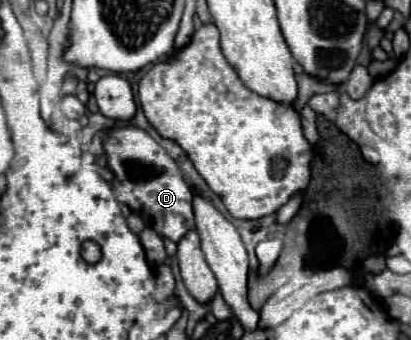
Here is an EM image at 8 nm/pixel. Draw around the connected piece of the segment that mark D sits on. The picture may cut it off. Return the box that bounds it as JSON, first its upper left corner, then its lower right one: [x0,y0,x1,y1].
[103,125,195,243]

